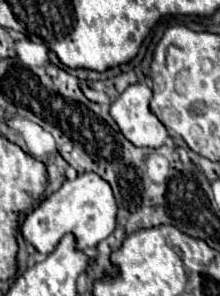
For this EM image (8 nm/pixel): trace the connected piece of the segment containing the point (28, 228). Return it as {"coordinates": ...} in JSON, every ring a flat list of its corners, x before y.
{"coordinates":[[86,172,74,180,66,180,60,190,50,194,34,212,30,212,22,224,22,234,40,254,50,254,64,234,74,234,78,248,84,250,96,246,114,232,116,214,118,206,108,182,94,172]]}

